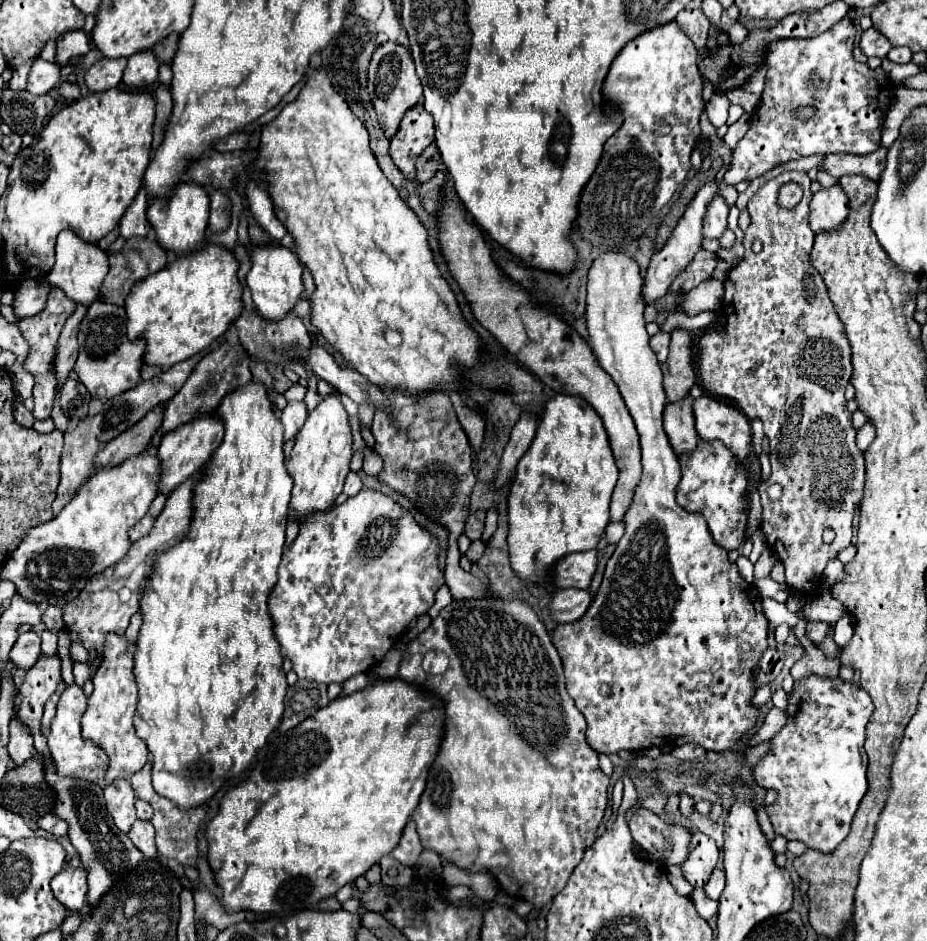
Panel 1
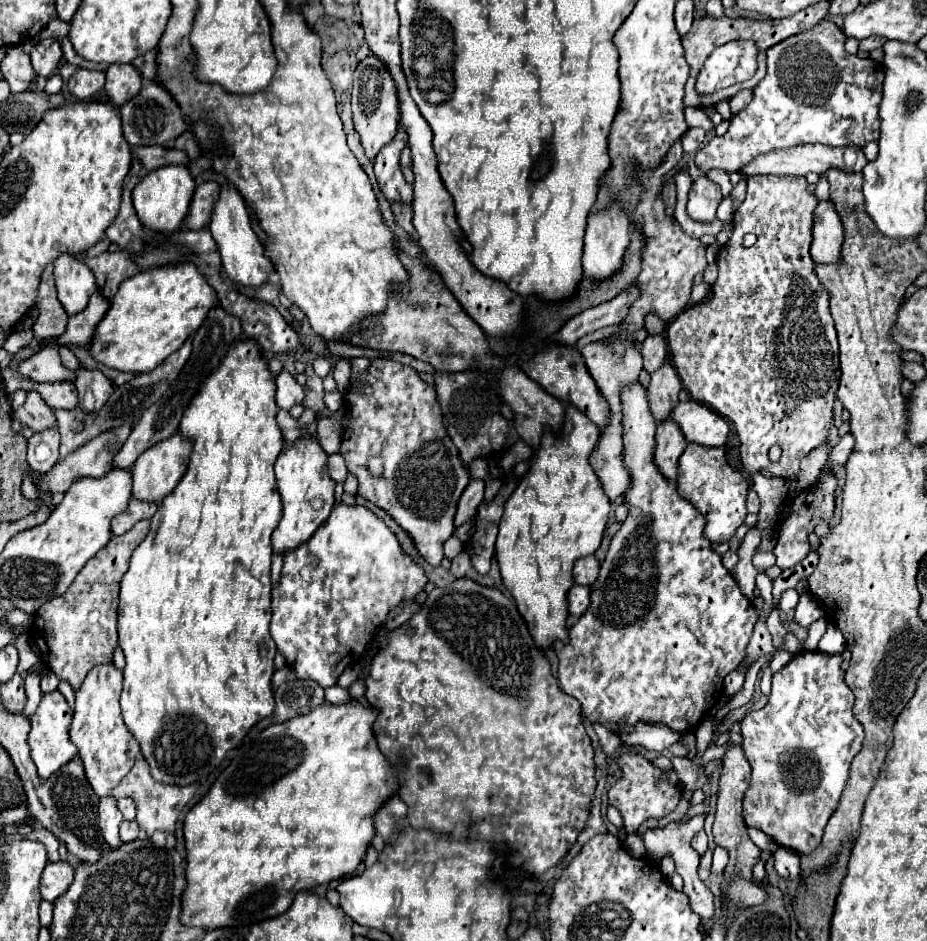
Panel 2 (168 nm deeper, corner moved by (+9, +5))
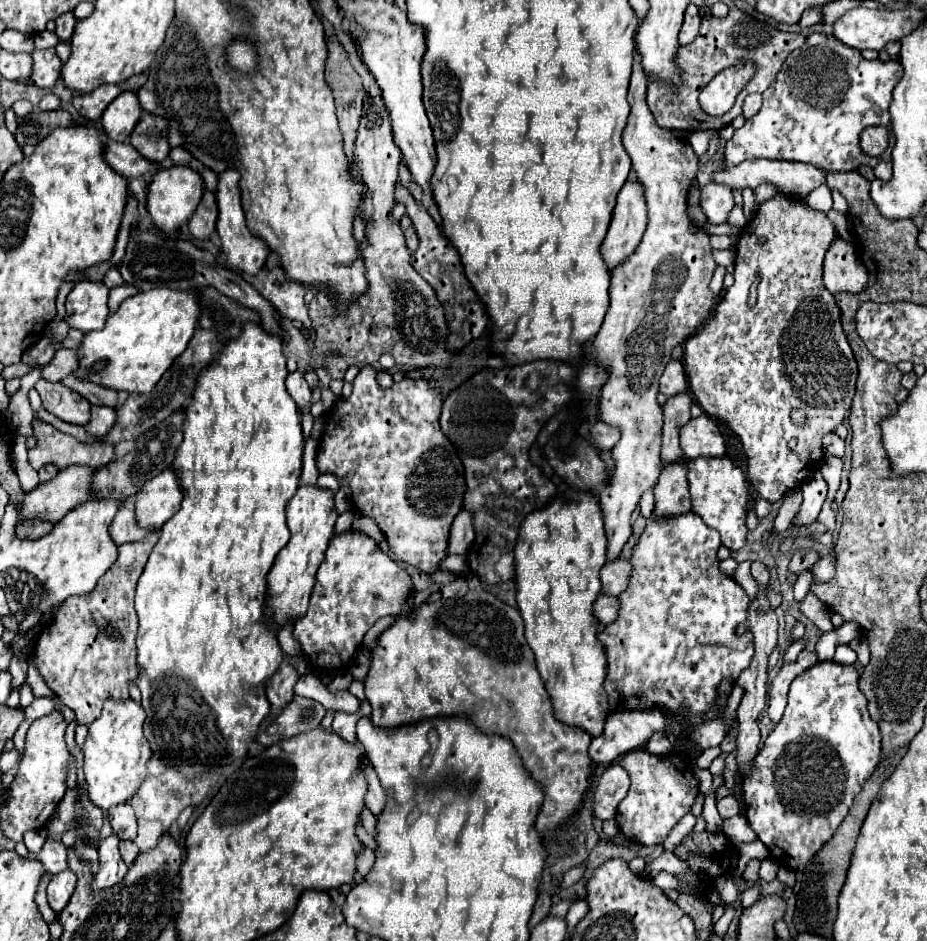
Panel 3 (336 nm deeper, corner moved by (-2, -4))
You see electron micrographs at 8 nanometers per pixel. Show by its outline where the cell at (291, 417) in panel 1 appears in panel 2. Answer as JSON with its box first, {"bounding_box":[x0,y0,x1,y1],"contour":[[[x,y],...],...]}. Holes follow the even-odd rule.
{"bounding_box":[276,370,304,410],"contour":[[[282,370],[276,378],[278,390],[276,390],[276,402],[282,410],[290,410],[294,404],[300,404],[304,400],[304,388],[296,382],[296,378]]]}

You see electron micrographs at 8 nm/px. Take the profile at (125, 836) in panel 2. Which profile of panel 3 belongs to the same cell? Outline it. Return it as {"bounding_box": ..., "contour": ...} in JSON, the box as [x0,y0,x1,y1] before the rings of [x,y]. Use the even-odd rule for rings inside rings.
{"bounding_box":[119,841,139,865],"contour":[[[123,841],[123,845],[119,845],[119,847],[121,847],[121,853],[123,853],[123,861],[125,861],[127,865],[131,865],[131,861],[139,855],[137,843],[135,843],[135,841]]]}

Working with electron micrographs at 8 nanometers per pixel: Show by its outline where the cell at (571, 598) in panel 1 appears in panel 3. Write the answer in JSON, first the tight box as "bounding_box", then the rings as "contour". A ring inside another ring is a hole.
{"bounding_box":[593,595,619,625],"contour":[[[599,595],[597,601],[593,603],[593,615],[599,621],[599,625],[609,625],[611,621],[615,621],[619,611],[619,603],[617,597],[609,597],[609,595]]]}

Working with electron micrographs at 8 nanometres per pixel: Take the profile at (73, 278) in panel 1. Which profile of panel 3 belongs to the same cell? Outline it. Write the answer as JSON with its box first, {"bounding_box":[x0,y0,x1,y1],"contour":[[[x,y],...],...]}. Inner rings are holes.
{"bounding_box":[65,281,109,333],"contour":[[[91,281],[75,283],[65,303],[67,325],[83,333],[103,329],[105,319],[109,315],[107,297],[109,287],[103,283],[91,283]]]}

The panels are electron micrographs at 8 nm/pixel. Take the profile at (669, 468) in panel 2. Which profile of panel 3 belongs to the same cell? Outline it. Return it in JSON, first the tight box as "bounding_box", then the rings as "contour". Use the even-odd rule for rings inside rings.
{"bounding_box":[653,461,691,517],"contour":[[[675,461],[665,465],[653,489],[653,495],[655,495],[653,517],[671,517],[687,513],[691,509],[687,461]]]}

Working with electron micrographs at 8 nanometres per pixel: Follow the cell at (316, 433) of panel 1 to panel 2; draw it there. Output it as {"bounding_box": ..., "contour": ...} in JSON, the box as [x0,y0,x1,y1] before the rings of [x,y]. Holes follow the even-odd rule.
{"bounding_box":[272,436,334,554],"contour":[[[306,436],[296,444],[286,446],[276,460],[276,484],[282,496],[284,516],[272,534],[274,554],[286,554],[300,544],[306,544],[308,538],[312,538],[312,534],[330,516],[334,506],[334,482],[326,472],[326,458],[328,454],[320,448],[316,436]]]}

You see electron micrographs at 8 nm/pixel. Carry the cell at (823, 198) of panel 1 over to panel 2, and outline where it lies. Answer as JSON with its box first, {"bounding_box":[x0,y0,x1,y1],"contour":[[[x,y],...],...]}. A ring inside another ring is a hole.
{"bounding_box":[812,202,844,264],"contour":[[[820,202],[814,212],[812,228],[812,260],[816,264],[840,262],[840,248],[844,242],[844,230],[840,216],[836,214],[832,202]]]}

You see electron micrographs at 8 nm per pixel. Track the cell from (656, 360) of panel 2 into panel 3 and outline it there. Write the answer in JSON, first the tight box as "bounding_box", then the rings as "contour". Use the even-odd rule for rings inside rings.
{"bounding_box":[659,359,687,397],"contour":[[[671,359],[667,363],[667,367],[665,367],[665,371],[663,371],[661,379],[659,379],[659,387],[667,397],[687,391],[687,379],[685,379],[685,369],[683,369],[681,361]]]}

